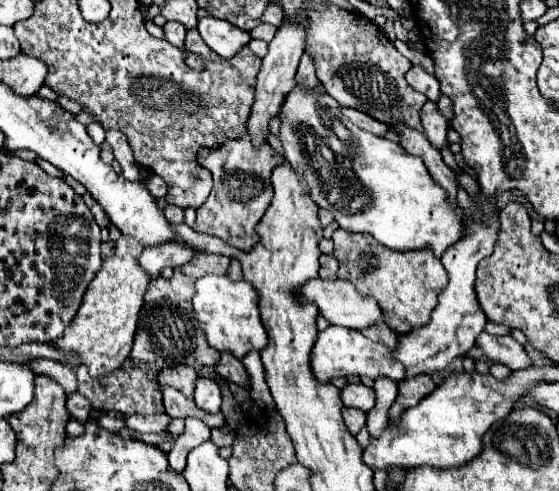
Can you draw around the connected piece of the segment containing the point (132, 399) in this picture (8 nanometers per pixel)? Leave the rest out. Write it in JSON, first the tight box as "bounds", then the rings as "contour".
{"bounds":[78,254,230,416],"contour":[[[196,254],[188,264],[174,270],[174,276],[168,282],[160,282],[160,278],[152,280],[146,296],[144,308],[138,322],[138,332],[134,338],[134,348],[128,358],[128,366],[124,364],[120,370],[114,370],[102,378],[92,378],[86,366],[78,366],[78,392],[86,396],[94,410],[106,412],[116,410],[122,414],[140,414],[140,416],[154,416],[162,414],[162,394],[156,382],[156,374],[166,366],[186,364],[194,370],[200,366],[214,366],[220,352],[208,346],[204,332],[196,326],[196,318],[192,314],[192,298],[194,298],[194,282],[204,274],[226,274],[230,266],[228,256],[220,254]]]}

